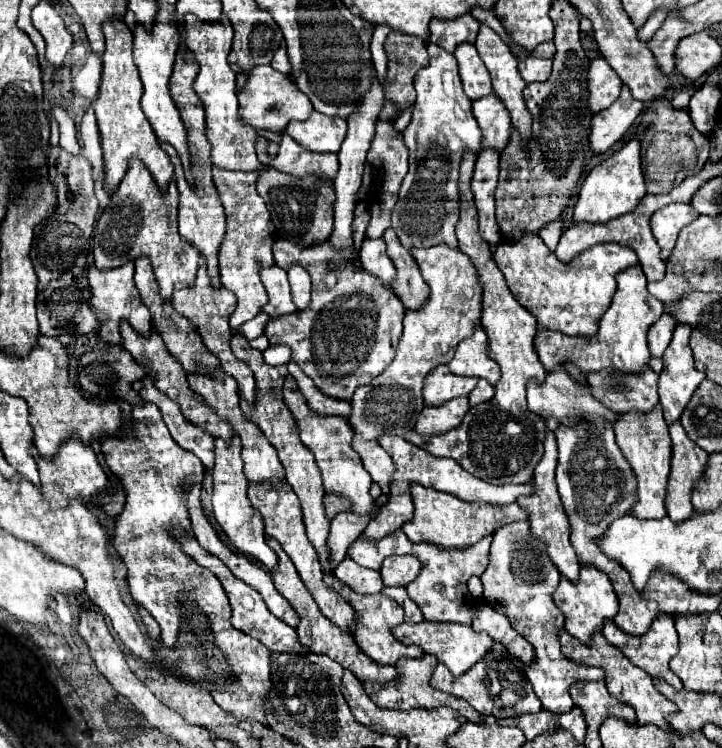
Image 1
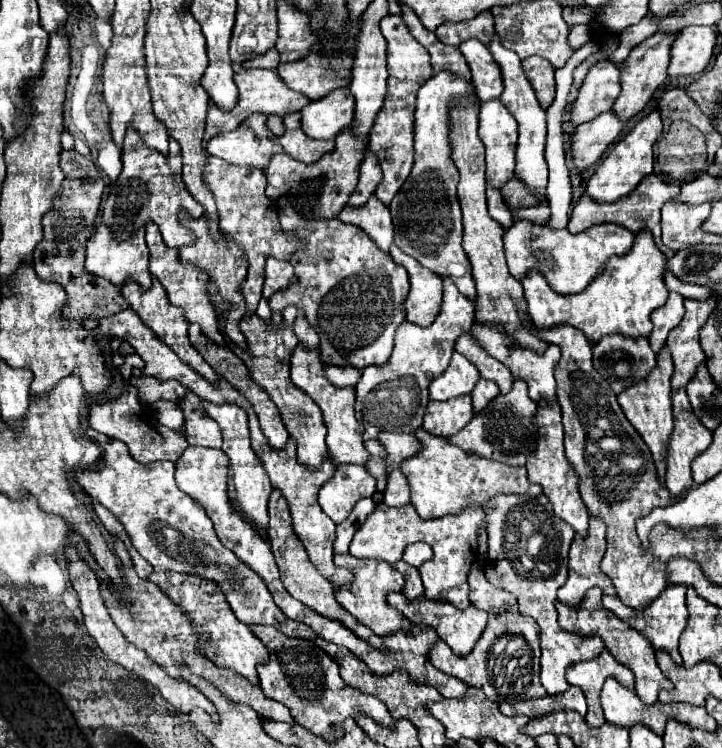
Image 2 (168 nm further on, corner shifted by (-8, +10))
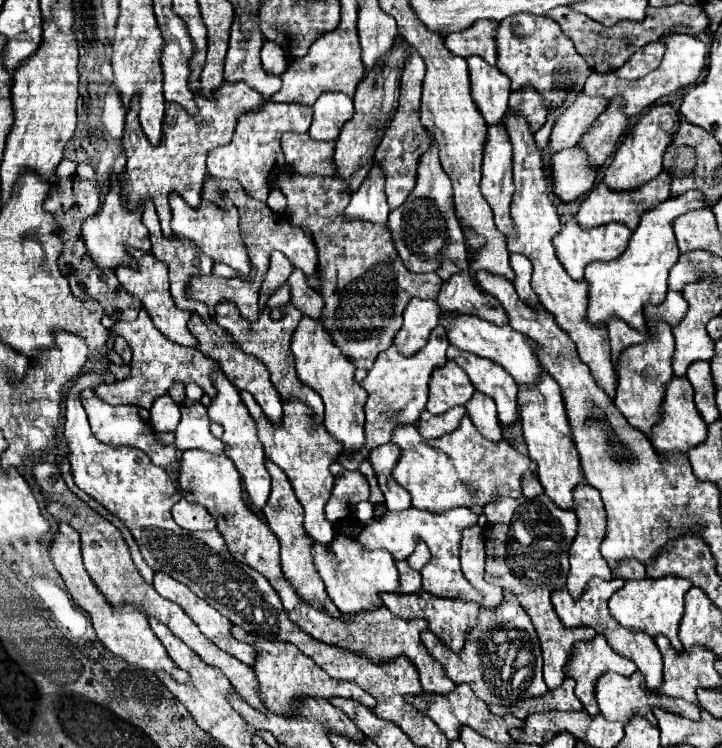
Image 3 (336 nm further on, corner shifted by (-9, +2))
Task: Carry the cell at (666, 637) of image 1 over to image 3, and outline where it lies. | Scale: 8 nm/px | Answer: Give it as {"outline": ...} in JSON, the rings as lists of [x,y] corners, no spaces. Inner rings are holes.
{"outline":[[[662,577],[662,579],[642,579],[642,581],[628,581],[620,591],[614,593],[608,601],[610,615],[630,631],[642,631],[650,637],[664,635],[668,637],[670,645],[676,653],[682,653],[684,647],[678,639],[678,625],[684,615],[684,595],[692,587],[688,579],[680,577]]]}

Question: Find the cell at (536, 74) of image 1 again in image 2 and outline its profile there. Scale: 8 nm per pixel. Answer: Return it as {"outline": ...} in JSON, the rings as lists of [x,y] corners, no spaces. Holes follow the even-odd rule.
{"outline":[[[529,57],[521,65],[525,71],[525,77],[529,79],[529,83],[537,95],[539,105],[543,109],[547,109],[555,97],[555,79],[553,79],[549,61],[543,61],[541,57]]]}

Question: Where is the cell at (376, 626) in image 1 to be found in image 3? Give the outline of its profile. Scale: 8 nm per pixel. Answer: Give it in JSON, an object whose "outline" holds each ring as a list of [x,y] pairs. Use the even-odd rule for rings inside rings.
{"outline":[[[336,537],[332,545],[328,545],[326,549],[322,545],[314,545],[312,555],[314,555],[314,565],[326,585],[328,597],[344,615],[368,613],[372,609],[382,607],[384,603],[380,601],[380,593],[396,591],[400,585],[398,571],[390,553],[362,551],[358,543],[350,537]]]}

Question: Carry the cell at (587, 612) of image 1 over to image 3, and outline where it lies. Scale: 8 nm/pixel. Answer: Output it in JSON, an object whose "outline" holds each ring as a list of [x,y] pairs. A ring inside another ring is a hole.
{"outline":[[[586,483],[576,487],[576,517],[578,517],[578,535],[570,547],[570,573],[568,573],[568,583],[566,583],[566,589],[574,599],[578,599],[584,593],[584,589],[592,577],[600,577],[604,581],[614,579],[612,569],[606,565],[606,561],[600,555],[600,545],[606,535],[604,505],[602,505],[600,493]]]}

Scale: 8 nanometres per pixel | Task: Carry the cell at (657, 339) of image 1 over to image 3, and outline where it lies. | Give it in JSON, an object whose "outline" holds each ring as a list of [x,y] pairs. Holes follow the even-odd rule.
{"outline":[[[668,291],[668,297],[664,303],[660,303],[658,307],[648,307],[646,309],[646,321],[648,321],[648,329],[654,333],[656,331],[656,325],[660,321],[668,323],[670,327],[676,327],[684,315],[688,311],[688,305],[686,301],[682,299],[682,293],[676,293],[676,291]]]}

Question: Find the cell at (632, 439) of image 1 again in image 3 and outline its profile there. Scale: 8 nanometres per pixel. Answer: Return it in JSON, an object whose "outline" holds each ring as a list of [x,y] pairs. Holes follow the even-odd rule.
{"outline":[[[660,323],[656,329],[656,339],[650,339],[642,345],[632,345],[624,349],[618,363],[618,387],[614,403],[618,411],[628,419],[632,427],[642,431],[646,437],[652,435],[652,427],[662,421],[662,403],[666,395],[666,385],[672,381],[672,355],[674,355],[674,337],[672,329],[666,323]]]}

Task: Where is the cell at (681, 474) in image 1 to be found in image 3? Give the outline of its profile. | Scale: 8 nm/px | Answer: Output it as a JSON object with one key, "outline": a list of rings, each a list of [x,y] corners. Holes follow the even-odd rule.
{"outline":[[[674,377],[668,383],[666,397],[664,397],[664,409],[662,409],[662,421],[652,427],[652,445],[660,455],[672,455],[672,453],[688,453],[692,447],[706,441],[706,423],[700,417],[700,413],[694,407],[692,399],[692,385],[690,381]]]}

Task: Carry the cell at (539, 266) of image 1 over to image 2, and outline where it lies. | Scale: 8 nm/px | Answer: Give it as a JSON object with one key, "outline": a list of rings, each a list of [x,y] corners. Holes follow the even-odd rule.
{"outline":[[[517,221],[513,223],[511,229],[505,231],[505,255],[507,255],[507,265],[513,277],[517,277],[517,281],[521,281],[527,273],[527,269],[535,267],[537,271],[541,271],[547,279],[547,283],[551,285],[551,289],[555,289],[557,293],[581,293],[593,277],[597,277],[597,273],[601,273],[605,261],[611,255],[623,255],[631,249],[635,235],[629,229],[623,229],[619,225],[613,223],[603,223],[603,225],[593,225],[591,229],[583,231],[583,233],[569,233],[567,227],[565,229],[551,229],[547,227],[539,227],[535,223],[529,221]],[[535,251],[549,251],[555,259],[555,267],[549,269],[547,265],[543,265],[543,261],[539,261],[533,253]]]}

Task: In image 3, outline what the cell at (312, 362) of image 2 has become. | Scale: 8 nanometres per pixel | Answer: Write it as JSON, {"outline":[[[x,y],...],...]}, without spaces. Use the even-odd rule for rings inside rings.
{"outline":[[[302,317],[300,325],[292,337],[292,353],[296,359],[298,379],[314,389],[326,407],[324,427],[326,431],[344,445],[344,453],[352,455],[364,445],[364,403],[366,391],[354,381],[354,365],[336,349],[330,335],[324,331],[320,321],[312,321],[310,317]]]}

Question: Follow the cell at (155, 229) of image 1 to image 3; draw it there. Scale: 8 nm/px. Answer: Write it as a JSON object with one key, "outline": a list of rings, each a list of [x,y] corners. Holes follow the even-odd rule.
{"outline":[[[238,81],[238,83],[224,83],[216,91],[214,101],[208,101],[208,99],[196,95],[196,103],[200,109],[196,117],[188,117],[188,113],[184,109],[180,109],[178,104],[166,103],[162,143],[158,147],[152,147],[150,141],[144,139],[144,133],[138,123],[138,99],[136,97],[132,99],[130,111],[126,115],[122,147],[124,147],[128,163],[122,173],[122,181],[120,181],[122,201],[126,203],[126,207],[130,211],[134,211],[136,207],[144,207],[146,201],[154,201],[156,213],[160,217],[162,233],[168,239],[172,237],[172,229],[170,229],[172,213],[170,213],[170,205],[168,205],[170,193],[176,191],[180,197],[184,197],[184,201],[188,201],[190,207],[198,209],[200,191],[202,191],[204,177],[206,177],[208,151],[218,145],[228,145],[232,139],[232,133],[236,129],[238,117],[244,113],[262,109],[268,103],[268,99],[264,99],[262,93],[256,93],[256,89]]]}

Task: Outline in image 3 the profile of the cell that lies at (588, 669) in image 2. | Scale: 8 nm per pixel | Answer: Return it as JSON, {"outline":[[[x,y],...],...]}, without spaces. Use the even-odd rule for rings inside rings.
{"outline":[[[596,635],[588,643],[574,645],[572,661],[568,663],[568,667],[564,667],[564,673],[576,681],[574,693],[582,701],[590,717],[598,715],[598,703],[594,697],[596,681],[608,671],[632,675],[636,671],[636,665],[630,659],[620,657],[602,635]]]}

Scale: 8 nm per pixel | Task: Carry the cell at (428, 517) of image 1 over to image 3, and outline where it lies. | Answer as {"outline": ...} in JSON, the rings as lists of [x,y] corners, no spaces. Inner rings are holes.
{"outline":[[[468,417],[460,427],[440,439],[424,439],[416,427],[402,425],[394,431],[392,443],[400,445],[402,457],[392,469],[392,477],[412,495],[412,507],[444,513],[454,507],[484,507],[492,497],[522,497],[522,477],[536,471],[528,455],[520,455],[504,441],[488,441]]]}

